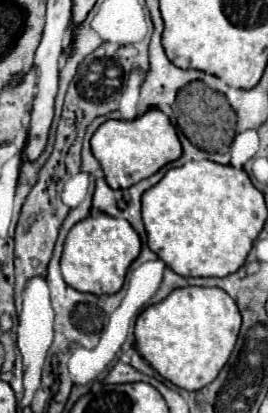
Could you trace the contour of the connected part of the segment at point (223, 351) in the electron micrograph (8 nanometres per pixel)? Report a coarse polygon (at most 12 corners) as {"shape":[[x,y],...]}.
{"shape":[[176,288],[138,314],[134,348],[192,392],[240,332],[222,288]]}

